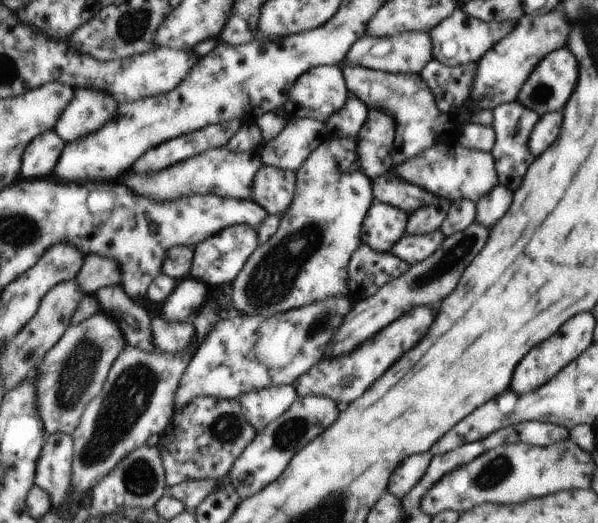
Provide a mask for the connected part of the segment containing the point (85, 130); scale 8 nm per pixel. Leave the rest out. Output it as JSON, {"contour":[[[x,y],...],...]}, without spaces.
{"contour":[[[75,89],[74,100],[61,116],[55,131],[67,142],[84,139],[113,122],[120,103],[108,93]]]}

